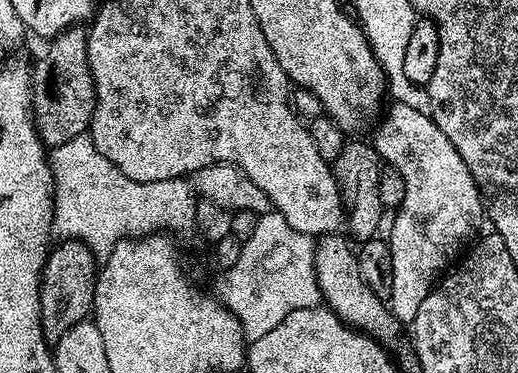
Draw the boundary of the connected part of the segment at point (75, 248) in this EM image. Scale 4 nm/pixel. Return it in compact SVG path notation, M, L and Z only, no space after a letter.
M61 240L49 249L45 260L45 269L41 272L41 289L39 306L41 307L41 325L45 339L55 342L71 326L90 319L93 310L93 291L97 285L99 271L98 257L83 242L78 240Z

